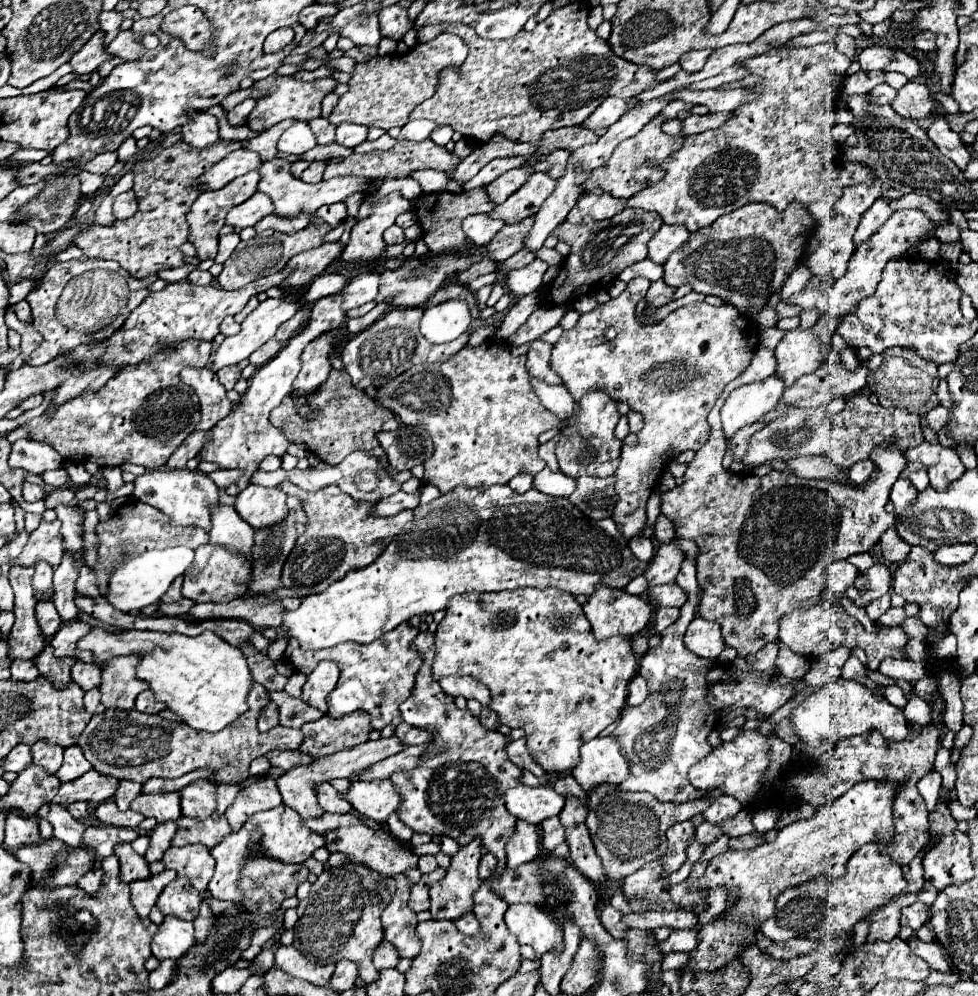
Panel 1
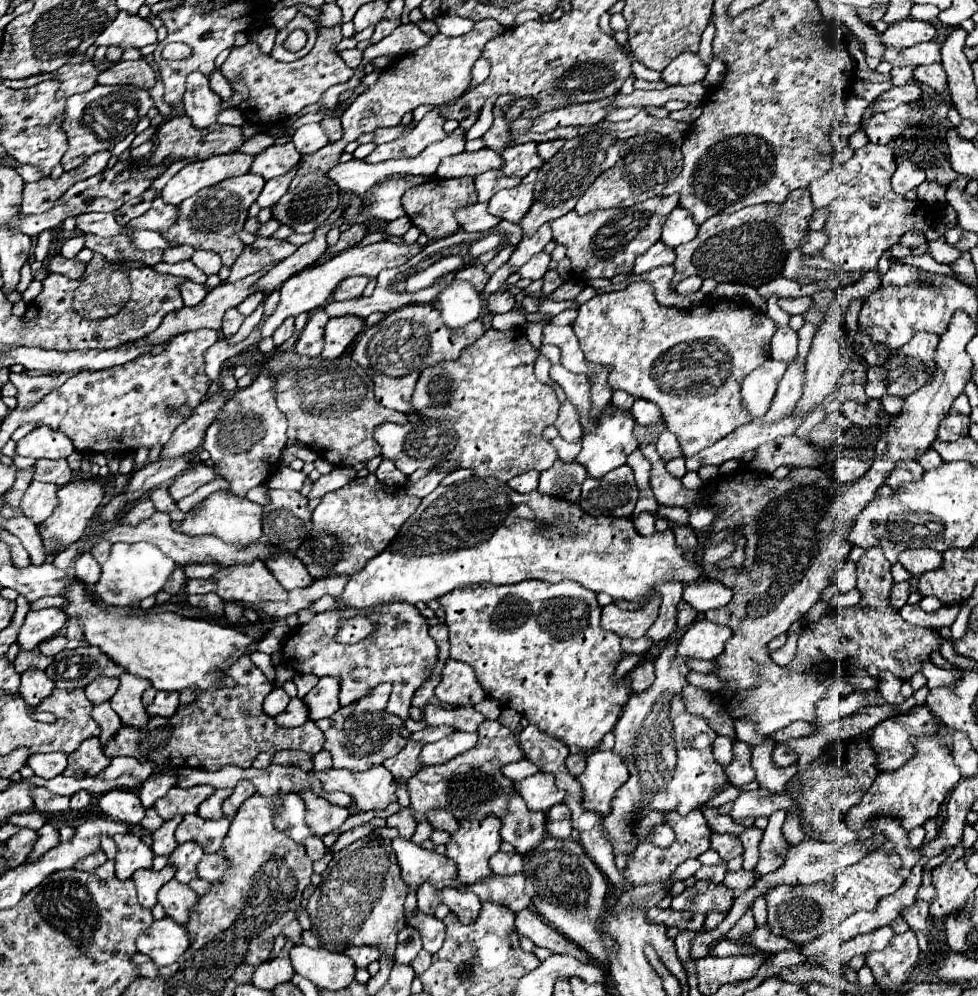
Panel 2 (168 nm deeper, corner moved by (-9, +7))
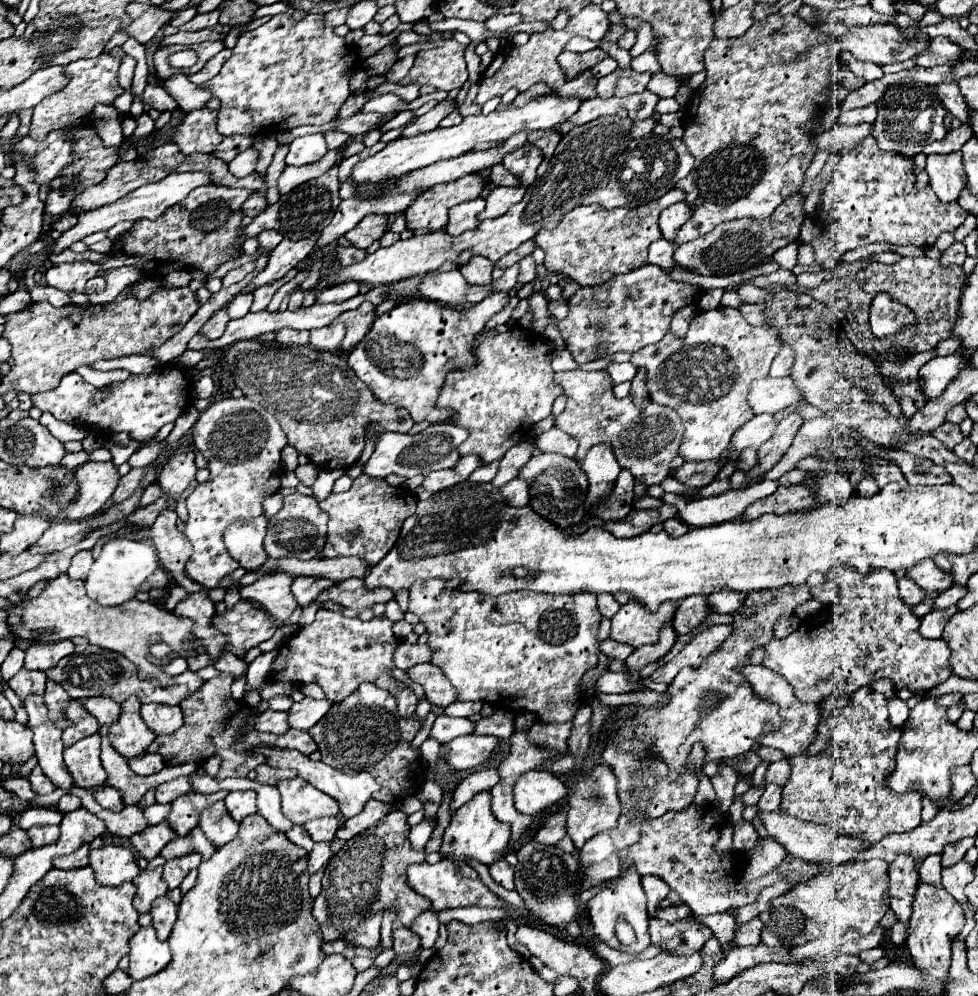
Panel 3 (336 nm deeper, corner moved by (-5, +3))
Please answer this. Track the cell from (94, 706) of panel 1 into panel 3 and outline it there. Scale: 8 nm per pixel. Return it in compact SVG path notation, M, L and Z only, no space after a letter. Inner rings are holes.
M99 728L99 732L103 734L101 762L107 772L107 782L109 782L109 786L113 786L121 792L125 806L137 806L139 798L151 786L159 786L159 784L163 784L171 778L177 778L177 776L189 776L197 770L195 762L189 762L189 764L179 764L179 766L165 766L165 770L155 776L139 776L129 768L127 760L119 752L111 750L111 746L107 742L107 728Z

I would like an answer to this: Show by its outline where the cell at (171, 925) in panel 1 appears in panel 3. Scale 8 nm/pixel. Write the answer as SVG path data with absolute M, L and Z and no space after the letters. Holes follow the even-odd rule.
M141 928L131 938L131 952L129 952L129 968L127 974L133 980L149 978L157 972L161 972L171 962L171 950L167 942L159 942L155 938L155 928Z

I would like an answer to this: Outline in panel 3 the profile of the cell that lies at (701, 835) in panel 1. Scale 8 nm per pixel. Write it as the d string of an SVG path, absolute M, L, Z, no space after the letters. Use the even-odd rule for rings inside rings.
M641 876L641 886L647 896L647 910L651 916L657 914L657 904L669 894L669 886L655 876Z

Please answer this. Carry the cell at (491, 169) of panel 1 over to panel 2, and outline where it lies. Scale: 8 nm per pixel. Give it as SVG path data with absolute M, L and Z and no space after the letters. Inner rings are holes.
M527 142L527 144L519 144L513 148L507 148L503 154L503 164L501 164L501 172L505 176L519 176L525 178L533 168L541 168L543 160L537 154L537 144L535 142Z

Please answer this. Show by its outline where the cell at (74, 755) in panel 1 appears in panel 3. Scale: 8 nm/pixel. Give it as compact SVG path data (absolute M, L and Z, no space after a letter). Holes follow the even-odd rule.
M99 732L65 748L65 764L75 780L75 786L93 790L105 784L107 774L103 774L99 756L101 756L101 734Z

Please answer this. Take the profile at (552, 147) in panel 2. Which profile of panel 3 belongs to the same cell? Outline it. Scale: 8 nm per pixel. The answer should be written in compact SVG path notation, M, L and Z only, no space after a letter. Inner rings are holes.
M539 130L539 132L531 132L529 138L527 138L531 144L539 146L545 154L545 158L551 158L559 140L561 140L561 134L555 132L555 130Z

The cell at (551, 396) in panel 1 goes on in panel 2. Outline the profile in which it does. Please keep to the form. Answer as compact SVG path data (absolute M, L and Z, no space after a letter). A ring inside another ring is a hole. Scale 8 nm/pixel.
M565 400L559 408L559 418L555 422L555 428L559 430L559 436L567 442L575 442L583 436L583 426L579 422L579 412L571 404L571 400Z

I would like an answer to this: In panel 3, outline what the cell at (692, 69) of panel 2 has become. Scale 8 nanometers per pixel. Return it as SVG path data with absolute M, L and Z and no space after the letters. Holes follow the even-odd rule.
M659 72L659 74L653 74L651 76L651 80L647 84L647 90L653 92L653 94L657 94L659 98L673 98L679 86L681 86L681 80L679 78Z

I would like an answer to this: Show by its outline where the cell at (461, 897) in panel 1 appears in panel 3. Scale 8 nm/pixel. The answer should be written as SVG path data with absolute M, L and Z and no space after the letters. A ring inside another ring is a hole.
M485 790L485 792L475 794L475 798L471 798L471 802L461 806L451 816L449 828L445 830L445 836L443 836L441 854L447 858L453 858L457 862L461 862L463 858L473 858L473 860L479 860L481 864L491 864L491 862L503 858L509 840L511 840L511 826L499 822L493 816L491 794Z

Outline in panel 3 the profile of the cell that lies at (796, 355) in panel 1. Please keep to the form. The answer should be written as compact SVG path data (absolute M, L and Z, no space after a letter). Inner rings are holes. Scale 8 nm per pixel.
M757 414L749 422L745 422L731 438L731 452L741 452L743 448L759 448L767 438L771 436L771 430L775 430L773 414Z

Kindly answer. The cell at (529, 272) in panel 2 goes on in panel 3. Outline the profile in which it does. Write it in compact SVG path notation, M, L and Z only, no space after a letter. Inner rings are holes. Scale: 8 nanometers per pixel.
M525 256L523 260L519 260L517 282L519 284L529 284L535 278L537 278L537 274L535 274L535 260L533 260L533 256Z

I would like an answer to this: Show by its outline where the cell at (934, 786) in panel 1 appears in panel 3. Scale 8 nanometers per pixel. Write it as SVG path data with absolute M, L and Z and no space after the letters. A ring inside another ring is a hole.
M920 864L918 869L920 882L934 885L937 889L943 888L941 871L942 864Z

